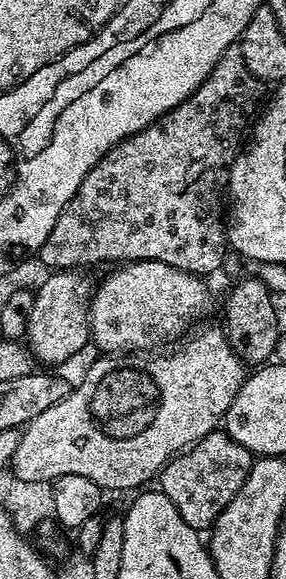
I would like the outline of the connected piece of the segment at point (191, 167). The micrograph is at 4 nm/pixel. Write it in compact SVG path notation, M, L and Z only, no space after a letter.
M234 46L226 50L219 58L217 65L211 70L209 77L187 99L179 102L179 106L175 106L170 112L163 114L143 130L139 130L135 135L119 142L89 171L87 178L83 178L79 190L75 190L71 202L67 202L67 206L59 214L51 234L47 234L47 242L43 242L43 246L39 250L42 262L49 267L49 270L81 270L84 269L84 264L110 263L109 265L112 265L114 262L158 260L167 266L175 266L184 272L192 272L195 276L208 277L208 272L215 271L224 262L225 252L227 253L227 224L223 219L223 208L221 212L221 196L223 200L227 192L229 170L242 151L247 129L254 123L255 117L262 107L261 88L263 88L262 81L257 80L255 74L251 74L251 70L247 70L247 62L243 62L240 47Z

